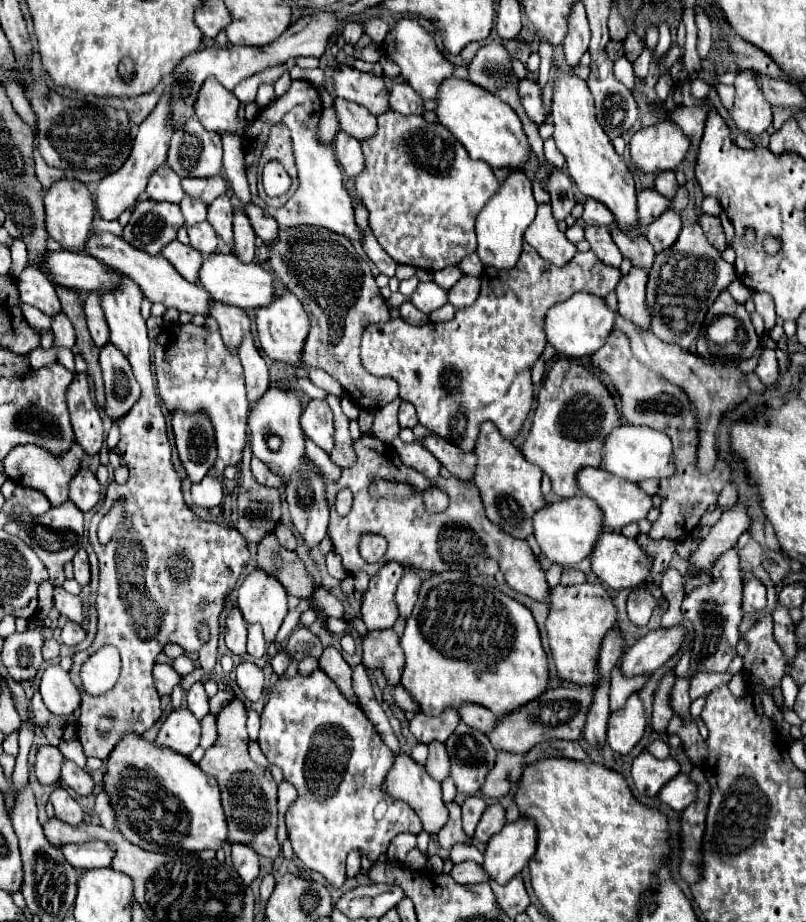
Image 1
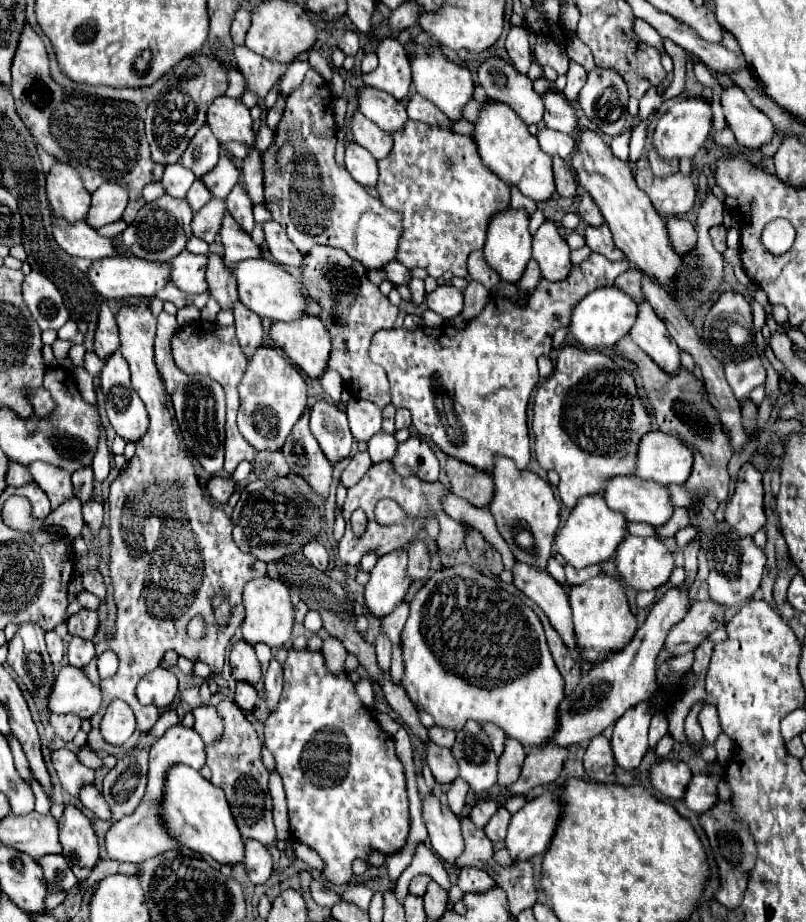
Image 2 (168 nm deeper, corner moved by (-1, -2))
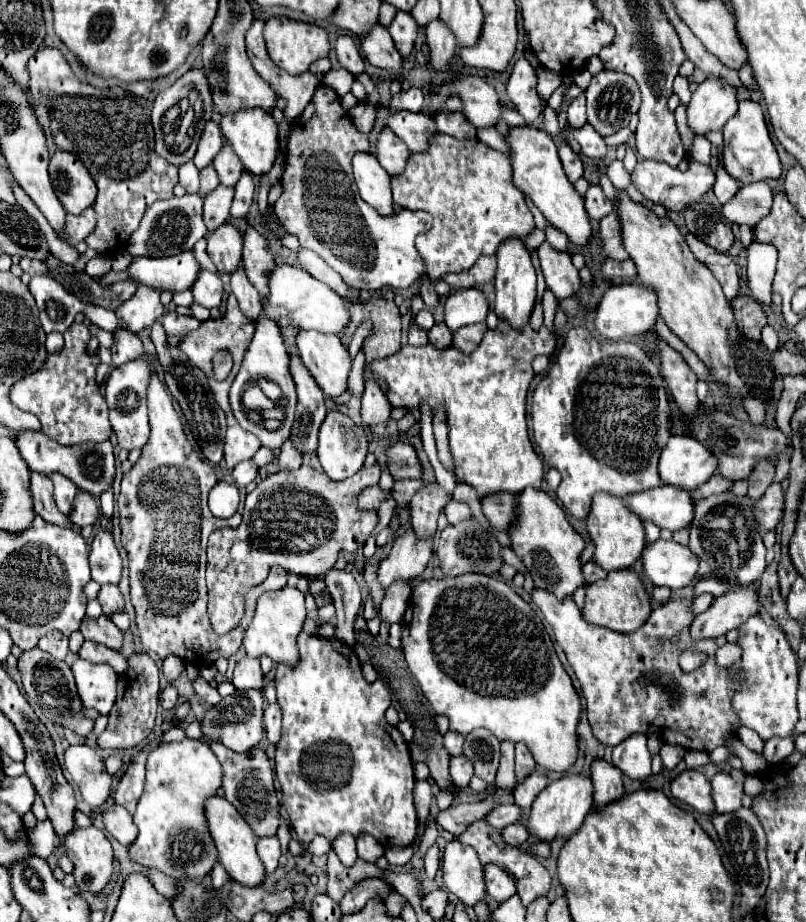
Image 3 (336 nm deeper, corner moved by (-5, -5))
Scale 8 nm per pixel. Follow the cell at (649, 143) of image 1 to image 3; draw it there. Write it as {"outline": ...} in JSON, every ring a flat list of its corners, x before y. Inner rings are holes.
{"outline":[[708,77,692,93,686,111,688,125,694,133,704,135,706,131,722,131,724,123,738,111,736,87,720,77]]}

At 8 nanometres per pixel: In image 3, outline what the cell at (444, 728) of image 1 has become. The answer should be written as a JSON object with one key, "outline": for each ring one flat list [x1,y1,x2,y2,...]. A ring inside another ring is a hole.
{"outline":[[448,731,444,735,444,747,448,749,450,755,460,755,462,753,462,745,464,745,464,737,456,731]]}

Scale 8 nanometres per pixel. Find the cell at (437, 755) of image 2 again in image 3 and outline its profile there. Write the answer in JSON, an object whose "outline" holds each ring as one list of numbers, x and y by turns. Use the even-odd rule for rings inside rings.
{"outline":[[458,755,450,759,450,775,454,779,454,785,460,789,466,789,470,785,470,779,474,777,474,767,468,761,468,757]]}

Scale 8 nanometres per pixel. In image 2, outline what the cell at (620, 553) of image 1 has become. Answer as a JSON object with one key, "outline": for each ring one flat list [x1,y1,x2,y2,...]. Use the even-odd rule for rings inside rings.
{"outline":[[624,538,614,554,622,582,634,590,654,590,668,582,674,568,672,552,654,538]]}

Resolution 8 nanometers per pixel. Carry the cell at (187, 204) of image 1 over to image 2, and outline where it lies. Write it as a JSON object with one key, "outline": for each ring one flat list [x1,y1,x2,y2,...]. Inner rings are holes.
{"outline":[[196,180,196,182,192,184,192,188,188,190,186,200,188,200,190,208,192,208,194,212,198,212,200,208,204,208,204,206,208,204,208,200,212,200,212,194,208,192,208,188,204,188,204,184,202,184,200,180]]}

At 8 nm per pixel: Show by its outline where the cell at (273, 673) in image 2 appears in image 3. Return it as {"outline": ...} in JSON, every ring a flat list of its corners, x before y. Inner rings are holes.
{"outline":[[268,705,264,711,264,731,266,731,266,739,270,745,276,747,276,743,280,741,280,707,278,705]]}

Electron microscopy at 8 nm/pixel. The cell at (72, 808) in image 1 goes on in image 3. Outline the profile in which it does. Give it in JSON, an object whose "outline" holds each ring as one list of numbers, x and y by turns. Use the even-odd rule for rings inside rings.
{"outline":[[76,827,64,841,62,853,76,865,74,879,80,891,100,893,108,885,114,873,114,855,110,841,100,829]]}

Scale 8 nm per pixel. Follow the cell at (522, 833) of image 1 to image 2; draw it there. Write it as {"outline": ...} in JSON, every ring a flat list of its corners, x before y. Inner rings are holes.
{"outline":[[548,792,526,802,526,806,512,816,504,840,506,850,514,858,514,862,530,860,536,854,542,854,550,844,556,820,558,820,556,794]]}

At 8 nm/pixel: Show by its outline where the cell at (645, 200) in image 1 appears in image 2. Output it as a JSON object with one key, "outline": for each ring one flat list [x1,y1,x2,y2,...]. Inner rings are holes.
{"outline":[[646,168,636,172,636,184,648,194,654,210,660,212,662,218,682,216,690,212,696,198,696,188,692,180,682,174,660,180,658,176,652,176,650,168]]}

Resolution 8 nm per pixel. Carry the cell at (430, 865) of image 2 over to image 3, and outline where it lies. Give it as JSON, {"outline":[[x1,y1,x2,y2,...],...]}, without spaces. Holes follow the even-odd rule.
{"outline":[[416,781,414,787,414,801,416,801,416,811,418,811,418,819,426,819,426,815,430,813,430,801,432,801,432,789,428,781]]}

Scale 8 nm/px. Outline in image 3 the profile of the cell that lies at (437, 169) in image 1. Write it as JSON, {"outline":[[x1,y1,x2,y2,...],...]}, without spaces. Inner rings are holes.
{"outline":[[438,133,432,137,432,143,426,153,414,153,408,161,408,167,402,175,392,177,392,193,394,203,412,211,426,211,434,219,434,227,424,233,416,247,424,257,430,279,440,279,446,273,468,271,480,255,494,255,506,239,524,239,528,237,536,225,532,211,526,205,522,191,512,181,512,163,506,153,490,149,480,141,460,141,450,135]]}

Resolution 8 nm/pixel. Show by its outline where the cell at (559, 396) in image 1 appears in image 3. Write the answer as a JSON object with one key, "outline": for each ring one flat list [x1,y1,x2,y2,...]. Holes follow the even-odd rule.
{"outline":[[574,327,566,333,556,363,544,375,532,397,534,439,548,467,560,471,562,483,556,489,556,495,576,519,588,517,592,497,598,491,628,497,662,485,658,459,670,439,670,423,670,391,648,351,630,341,600,339,582,327]]}

